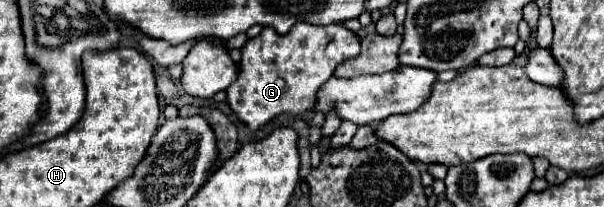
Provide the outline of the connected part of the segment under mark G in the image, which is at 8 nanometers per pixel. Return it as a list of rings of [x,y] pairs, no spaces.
[[[296,23],[286,35],[278,35],[272,27],[264,27],[260,35],[248,39],[242,47],[242,63],[238,79],[228,87],[228,103],[232,111],[252,129],[260,129],[276,115],[310,115],[316,93],[334,69],[360,53],[360,39],[342,23],[308,25]]]

